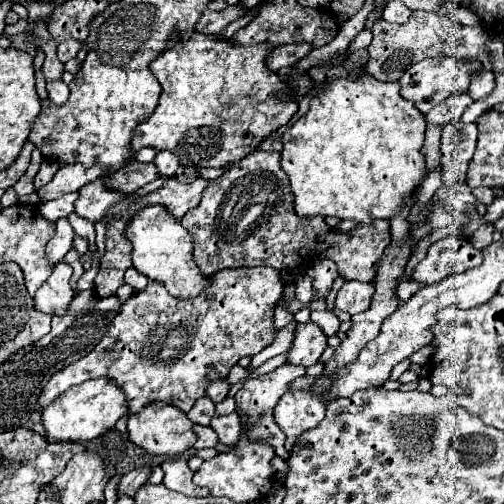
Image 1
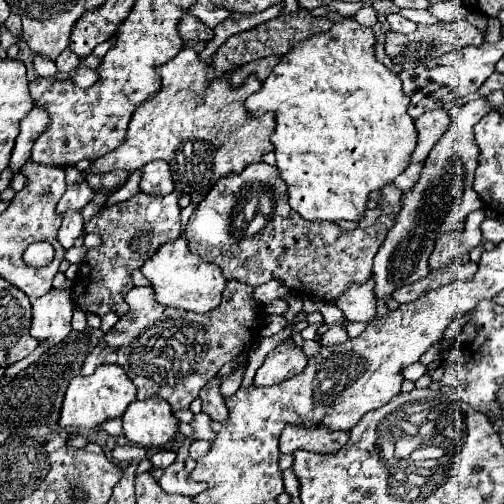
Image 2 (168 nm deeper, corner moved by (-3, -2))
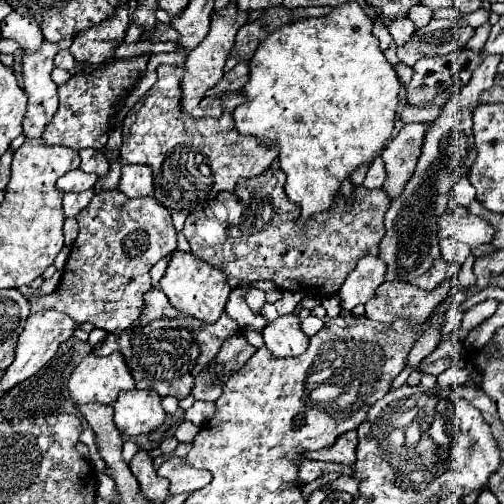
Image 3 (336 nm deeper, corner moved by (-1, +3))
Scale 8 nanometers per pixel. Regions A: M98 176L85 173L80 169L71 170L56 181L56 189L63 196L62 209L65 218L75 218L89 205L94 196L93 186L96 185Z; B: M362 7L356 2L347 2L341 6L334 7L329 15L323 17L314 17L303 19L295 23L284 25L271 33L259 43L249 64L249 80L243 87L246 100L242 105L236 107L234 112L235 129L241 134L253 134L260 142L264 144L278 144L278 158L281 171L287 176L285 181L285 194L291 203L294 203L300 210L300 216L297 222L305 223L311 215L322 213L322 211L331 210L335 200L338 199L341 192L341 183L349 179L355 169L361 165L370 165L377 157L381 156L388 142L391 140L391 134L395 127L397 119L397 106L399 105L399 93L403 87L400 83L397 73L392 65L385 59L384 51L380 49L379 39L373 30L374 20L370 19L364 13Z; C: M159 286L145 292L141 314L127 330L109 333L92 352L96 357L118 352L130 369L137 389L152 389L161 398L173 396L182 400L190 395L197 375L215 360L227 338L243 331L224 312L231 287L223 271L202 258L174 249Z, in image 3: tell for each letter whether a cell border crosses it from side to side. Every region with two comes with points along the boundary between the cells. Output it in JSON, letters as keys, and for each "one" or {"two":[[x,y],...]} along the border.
{"A":{"two":[[92,189],[89,188],[78,192],[70,191],[64,194]]},"B":"one","C":{"two":[[160,288],[173,306],[204,322],[214,322],[223,311]]}}

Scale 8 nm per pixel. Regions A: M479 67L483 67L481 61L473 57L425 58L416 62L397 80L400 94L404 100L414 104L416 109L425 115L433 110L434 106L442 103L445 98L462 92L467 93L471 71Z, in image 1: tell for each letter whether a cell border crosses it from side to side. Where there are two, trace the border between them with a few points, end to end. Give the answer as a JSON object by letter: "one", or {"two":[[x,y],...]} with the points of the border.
{"A":"one"}

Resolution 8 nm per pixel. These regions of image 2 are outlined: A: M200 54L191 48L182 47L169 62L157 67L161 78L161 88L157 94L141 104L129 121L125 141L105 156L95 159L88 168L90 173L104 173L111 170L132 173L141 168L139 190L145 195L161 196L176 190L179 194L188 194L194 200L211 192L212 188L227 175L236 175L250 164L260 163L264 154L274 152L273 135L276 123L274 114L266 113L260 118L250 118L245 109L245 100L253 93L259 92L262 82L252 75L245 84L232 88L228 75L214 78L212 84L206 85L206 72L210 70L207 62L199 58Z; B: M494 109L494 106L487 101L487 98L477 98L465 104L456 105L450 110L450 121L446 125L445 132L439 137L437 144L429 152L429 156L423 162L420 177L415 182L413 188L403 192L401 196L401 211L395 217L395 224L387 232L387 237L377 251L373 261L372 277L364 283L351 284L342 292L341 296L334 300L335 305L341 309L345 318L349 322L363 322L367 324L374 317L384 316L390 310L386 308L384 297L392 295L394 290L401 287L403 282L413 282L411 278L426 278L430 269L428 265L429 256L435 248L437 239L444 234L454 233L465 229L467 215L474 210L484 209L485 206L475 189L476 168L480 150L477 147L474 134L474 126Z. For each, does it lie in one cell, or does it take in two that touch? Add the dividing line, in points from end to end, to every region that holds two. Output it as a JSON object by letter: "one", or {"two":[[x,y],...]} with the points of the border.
{"A":{"two":[[141,168],[155,159],[161,159],[168,166],[175,189]]},"B":{"two":[[372,276],[375,283],[373,292],[377,301],[377,316]]}}

